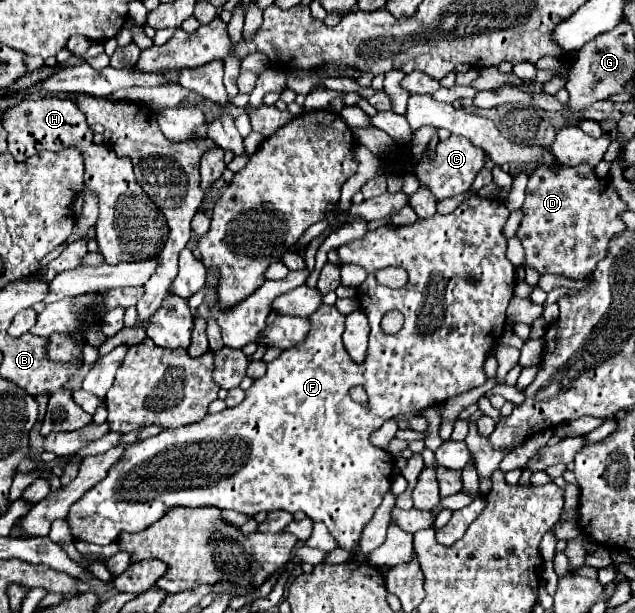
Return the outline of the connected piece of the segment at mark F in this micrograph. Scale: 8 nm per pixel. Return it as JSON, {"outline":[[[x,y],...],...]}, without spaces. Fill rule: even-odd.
{"outline":[[[468,197],[466,201],[462,201],[462,205],[450,213],[450,215],[434,215],[430,219],[420,219],[412,225],[406,227],[396,227],[396,229],[388,229],[378,227],[376,231],[366,233],[362,239],[350,241],[342,247],[338,247],[338,255],[342,263],[356,263],[362,265],[368,271],[368,279],[358,287],[358,297],[360,297],[360,307],[364,309],[364,313],[368,315],[370,321],[370,343],[368,343],[368,351],[366,351],[366,359],[362,365],[356,365],[350,357],[348,351],[342,345],[342,331],[344,331],[344,315],[336,309],[336,307],[324,307],[320,305],[320,309],[316,309],[316,313],[312,313],[308,317],[310,321],[310,331],[308,337],[300,343],[294,345],[290,349],[284,349],[272,363],[268,363],[268,371],[264,377],[256,379],[252,383],[252,387],[246,391],[246,399],[232,407],[232,409],[224,409],[222,413],[216,415],[206,415],[202,421],[186,425],[186,427],[178,427],[178,429],[164,429],[162,433],[158,433],[156,437],[148,437],[144,441],[136,441],[134,445],[130,445],[130,449],[124,451],[124,457],[120,457],[120,461],[116,461],[116,465],[112,465],[112,469],[108,471],[108,477],[104,477],[104,481],[96,483],[92,489],[88,489],[88,493],[84,493],[84,497],[80,497],[80,501],[76,501],[76,505],[72,505],[72,509],[68,511],[68,525],[72,531],[74,541],[84,541],[84,543],[94,543],[94,545],[108,545],[118,541],[120,533],[140,533],[144,529],[148,529],[152,523],[156,523],[168,509],[174,507],[218,507],[218,509],[234,509],[238,513],[250,515],[254,517],[260,511],[276,511],[276,509],[284,509],[288,513],[296,513],[296,511],[304,511],[312,521],[322,521],[328,531],[334,535],[334,539],[338,541],[338,545],[346,551],[354,551],[354,547],[358,545],[360,533],[364,529],[364,525],[372,519],[374,511],[378,509],[384,493],[390,489],[390,481],[392,481],[392,469],[394,469],[394,457],[378,447],[374,447],[368,437],[372,431],[380,429],[384,421],[394,419],[396,415],[406,415],[406,413],[414,413],[414,411],[422,411],[426,407],[436,407],[442,405],[444,401],[448,401],[454,395],[460,395],[464,391],[470,391],[474,387],[480,387],[486,381],[486,373],[484,373],[484,361],[488,351],[492,351],[496,347],[496,343],[500,341],[502,333],[504,333],[504,321],[506,321],[506,307],[514,295],[514,265],[506,259],[506,237],[502,235],[502,227],[508,221],[508,209],[504,205],[502,199],[484,199],[484,197]],[[384,267],[402,267],[408,273],[408,283],[400,289],[390,289],[386,285],[380,285],[374,277],[374,271],[384,269]],[[474,275],[478,281],[472,283],[468,277]],[[390,309],[398,309],[404,315],[404,327],[394,333],[388,335],[380,329],[380,321],[384,317],[384,313],[388,313]],[[352,387],[364,387],[364,391],[368,393],[368,407],[358,405],[356,401],[350,399],[350,389]]]}

